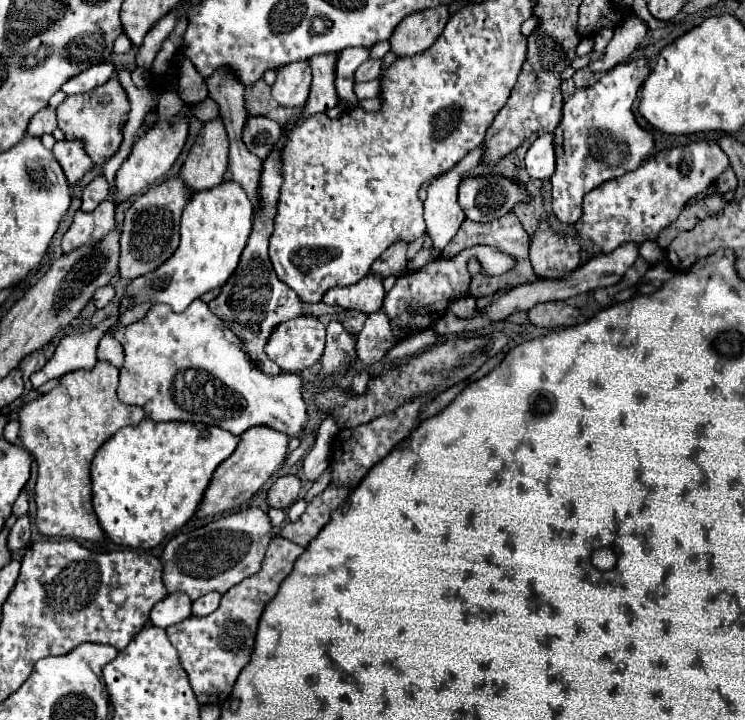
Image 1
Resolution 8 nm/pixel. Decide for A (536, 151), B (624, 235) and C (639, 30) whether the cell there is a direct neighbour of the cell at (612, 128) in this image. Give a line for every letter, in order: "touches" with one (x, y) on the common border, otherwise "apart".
A: touches (554, 156)
B: touches (605, 182)
C: touches (617, 64)

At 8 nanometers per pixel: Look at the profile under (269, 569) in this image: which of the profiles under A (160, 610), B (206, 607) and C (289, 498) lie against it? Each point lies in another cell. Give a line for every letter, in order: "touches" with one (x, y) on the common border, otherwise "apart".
A: touches (178, 622)
B: touches (211, 612)
C: apart

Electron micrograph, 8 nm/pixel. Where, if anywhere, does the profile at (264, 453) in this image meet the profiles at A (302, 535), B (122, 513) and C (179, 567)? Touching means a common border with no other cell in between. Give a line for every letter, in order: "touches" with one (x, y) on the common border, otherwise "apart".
A: apart
B: touches (215, 472)
C: touches (226, 512)

